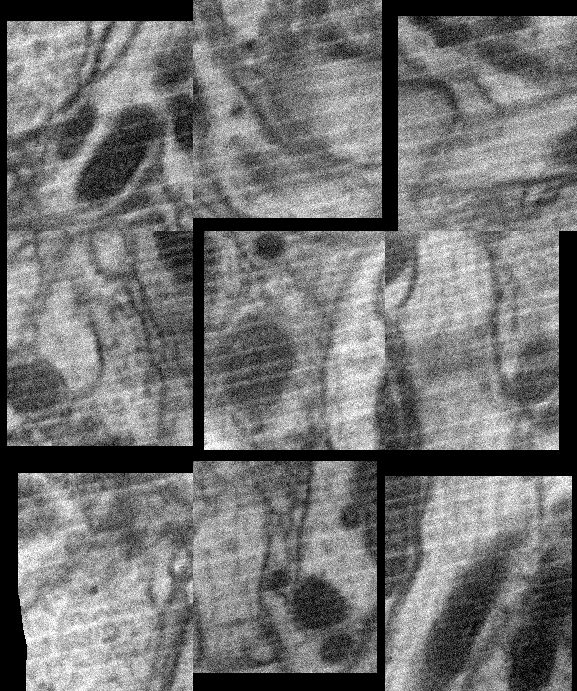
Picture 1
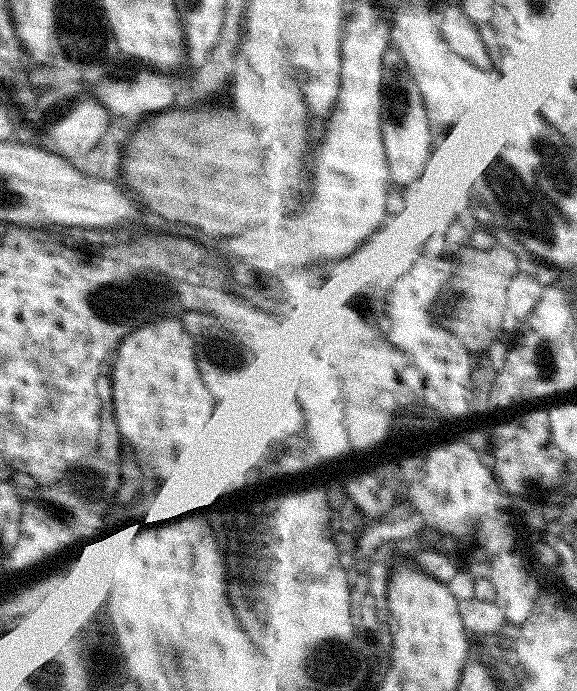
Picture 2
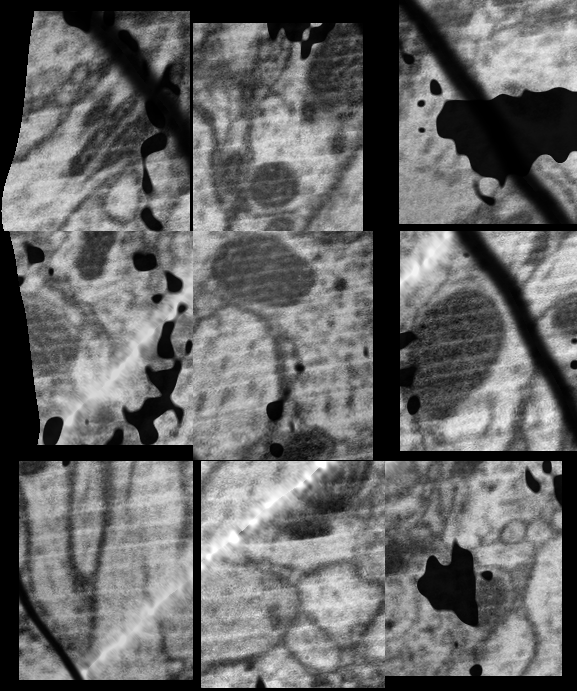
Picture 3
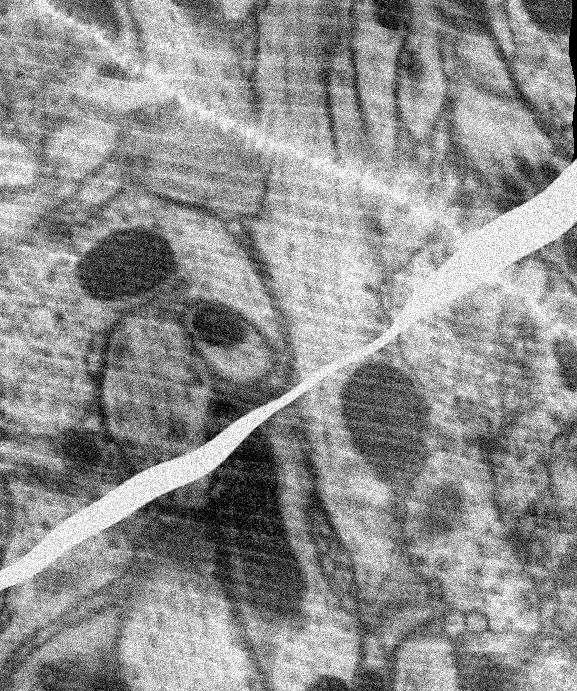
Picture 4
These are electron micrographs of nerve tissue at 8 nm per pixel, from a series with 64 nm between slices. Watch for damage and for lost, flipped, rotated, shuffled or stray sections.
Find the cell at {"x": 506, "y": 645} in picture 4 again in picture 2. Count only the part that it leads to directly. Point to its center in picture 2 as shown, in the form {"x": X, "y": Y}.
{"x": 480, "y": 618}

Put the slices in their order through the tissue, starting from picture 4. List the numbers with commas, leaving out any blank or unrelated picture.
4, 3, 2, 1

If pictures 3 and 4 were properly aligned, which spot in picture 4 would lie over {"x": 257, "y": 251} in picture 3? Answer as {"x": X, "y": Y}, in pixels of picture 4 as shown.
{"x": 132, "y": 245}

